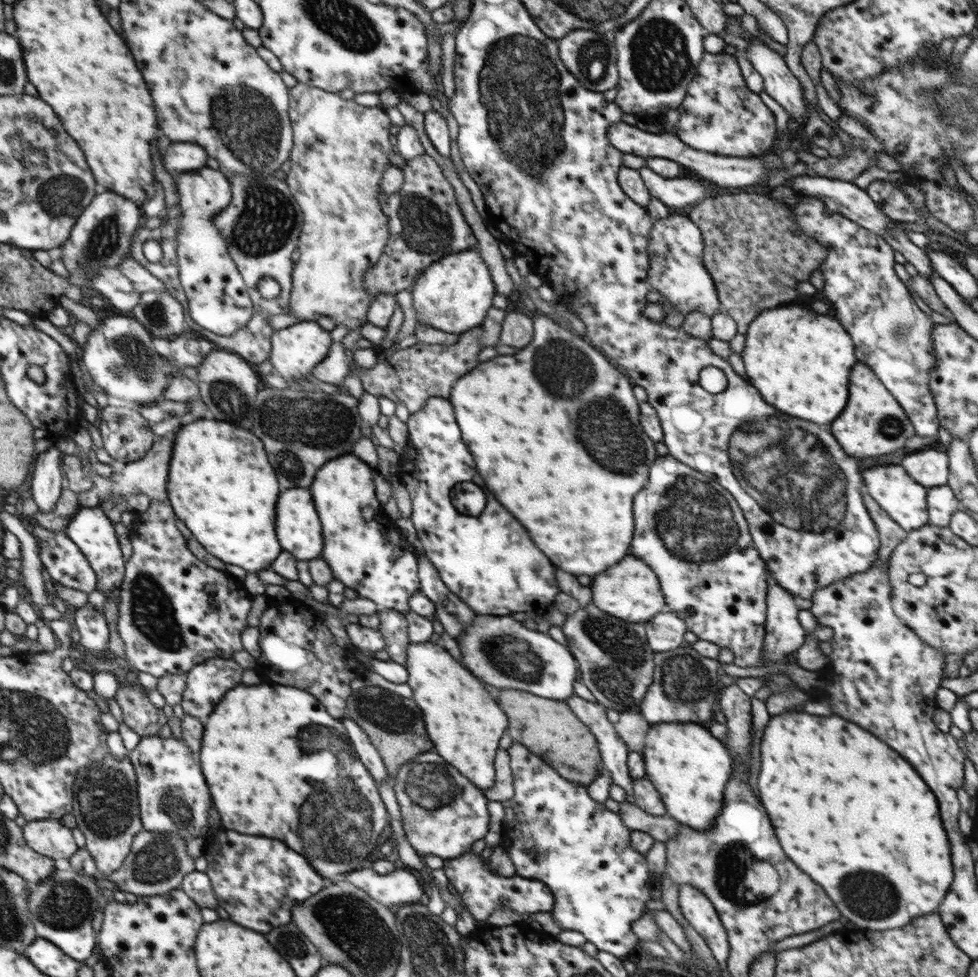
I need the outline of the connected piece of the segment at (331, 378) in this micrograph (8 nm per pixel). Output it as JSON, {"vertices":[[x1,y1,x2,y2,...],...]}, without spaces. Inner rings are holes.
{"vertices":[[341,342,333,343,326,358,312,369,311,377,321,384,340,387,351,372,352,362,352,352,346,350]]}

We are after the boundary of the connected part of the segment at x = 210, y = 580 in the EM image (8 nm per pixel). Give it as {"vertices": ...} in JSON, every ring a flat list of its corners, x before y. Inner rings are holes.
{"vertices":[[158,499,148,500,150,506,141,513,141,518,139,521,138,517,135,517,131,522,131,525,128,526,131,534,131,544,133,548,132,557,126,562,126,578,124,578,123,583,119,589,118,597,118,608,119,608,119,618,118,626,120,638,124,641,126,658,128,658,129,664,137,672,148,672,152,676,158,678,165,677,167,674,185,674,193,666,197,664,202,664,205,660,209,658,223,658,223,659,232,659,232,654,242,650,242,643,240,642,240,634,242,630,246,628,246,618,248,618,248,610,252,608,252,602,250,606,246,606,246,590,242,588,242,583,240,580,236,581,224,570,220,570,216,567,212,568,208,566,205,562,198,560,188,548,186,548,186,541,184,536,180,534,180,530,176,524,176,516,172,512,173,508,170,506,169,500,159,501]]}

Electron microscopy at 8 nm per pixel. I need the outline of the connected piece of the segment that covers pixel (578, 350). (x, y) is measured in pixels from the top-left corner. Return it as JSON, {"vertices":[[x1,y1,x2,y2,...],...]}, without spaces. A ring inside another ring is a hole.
{"vertices":[[533,313,531,317,534,337,522,352,478,364,454,384,448,399,480,476,498,502,528,530,536,546,554,566,570,574,600,574,620,562,630,548,634,534,632,500,648,482,648,468,659,455,639,421,640,401,632,391,630,378,585,338,560,327,545,314],[608,474,634,482,608,484]]}

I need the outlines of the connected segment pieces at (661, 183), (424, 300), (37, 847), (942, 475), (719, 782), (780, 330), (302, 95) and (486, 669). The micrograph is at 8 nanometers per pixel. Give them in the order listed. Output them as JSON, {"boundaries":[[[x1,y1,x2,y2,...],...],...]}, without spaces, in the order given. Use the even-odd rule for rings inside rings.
{"boundaries":[[[645,164,638,172,652,198,660,200,672,212,682,213,686,208,701,203,706,197,718,196,717,192,722,188,717,185,706,187,701,180,664,178,650,170]],[[474,249,455,252,434,262,417,278,411,292,417,322,459,335,481,325,497,294,488,270,481,254]],[[60,819,28,821,25,825,25,841,38,854,47,855,54,860,69,859,79,849,70,828]],[[928,448,910,452,902,460,904,470,927,489,947,485,949,458,946,452]],[[696,723,656,724,645,734,644,754,645,778,659,792,667,810,666,815,674,818,680,825,697,831,707,831,714,826,723,805,724,788,733,773,733,760,726,752,725,744,710,733,708,726]],[[784,306,762,311,746,331,746,347,741,353,746,376,762,394,762,398,778,410,814,422,818,426,830,424,846,408,848,400,848,376,856,364,854,344,844,326,830,316,814,314,804,306]],[[297,82,294,87,289,88,288,116,293,128,293,147,291,150,292,154,289,157,292,166,290,166,290,172,286,174,286,183,304,216,301,234,300,237,298,237,298,247,294,257,294,269,292,269,289,310,291,310,292,316,298,316,302,321,316,321,320,316,328,316,334,320,336,325,346,325,351,331,364,324,361,323,361,320,363,317,367,316,370,303,372,302,369,290,366,290,365,287,364,274,366,274,368,270,372,270,372,268,378,264,383,250,386,249,386,242,388,242,388,238,390,238,388,219,386,219,386,215,382,213,378,195,379,192,382,191,380,189,382,173,388,165,392,165,390,163,390,152,395,150,394,143,392,142,392,135,390,134,390,127,392,124,386,112,380,107,364,107,358,105,352,99,342,99,339,93,332,93,302,82]],[[477,615,472,624,459,636,459,649,465,667,480,680,494,688,514,688,523,692,532,692,535,696,554,701,566,701,575,695,573,686,574,681,579,679,576,659,573,654,558,644,554,638,548,634,540,634,534,630,524,627,522,621,510,618,510,616,488,616]]]}

